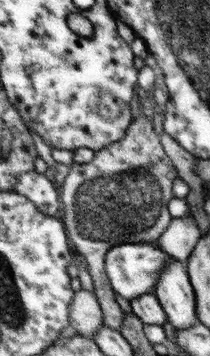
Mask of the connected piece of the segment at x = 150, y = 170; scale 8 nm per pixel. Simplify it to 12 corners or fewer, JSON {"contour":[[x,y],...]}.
{"contour":[[143,115],[60,185],[103,323],[124,311],[107,252],[174,220],[176,169]]}

